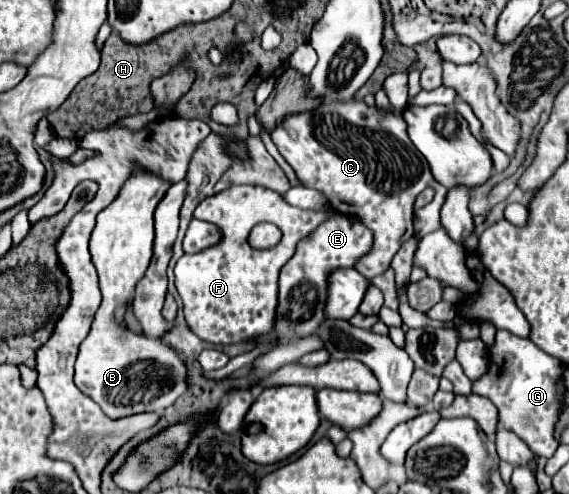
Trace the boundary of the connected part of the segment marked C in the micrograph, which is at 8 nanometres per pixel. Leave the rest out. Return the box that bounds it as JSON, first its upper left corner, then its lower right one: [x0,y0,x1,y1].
[272,99,446,279]

